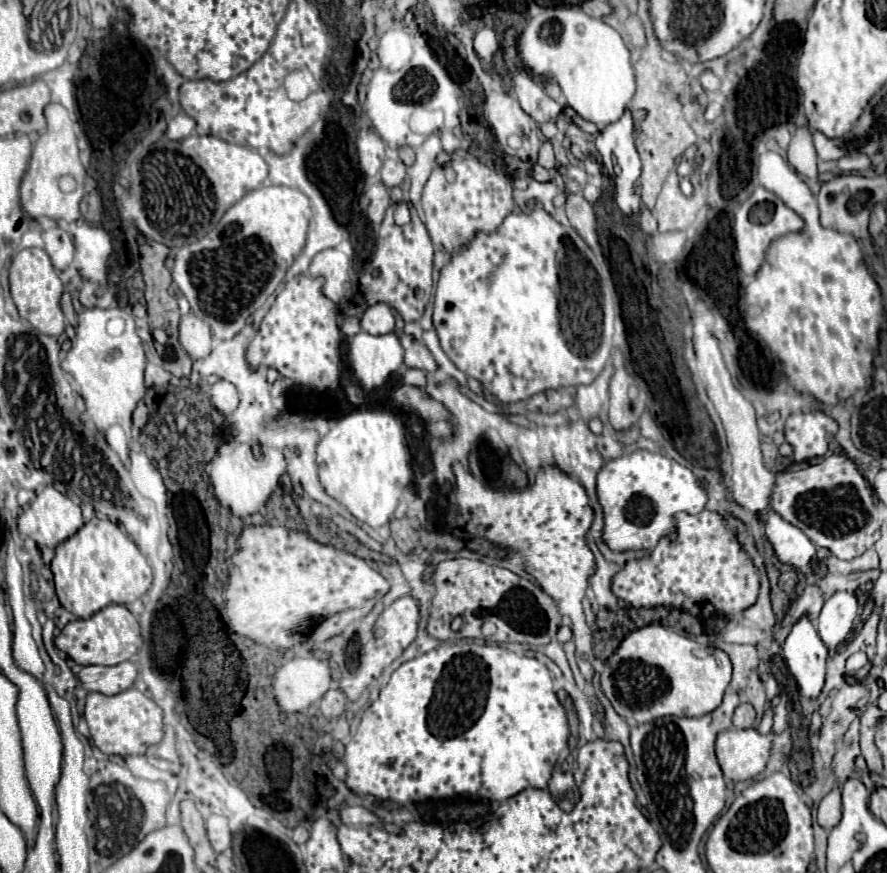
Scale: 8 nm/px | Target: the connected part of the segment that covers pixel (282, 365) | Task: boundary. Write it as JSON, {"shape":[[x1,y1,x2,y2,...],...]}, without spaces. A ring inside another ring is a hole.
{"shape":[[297,275,289,279,275,303,263,317,257,335,247,345,247,363,251,369,273,367,295,385,325,391,339,385,341,329,337,325,335,303,323,293,325,279]]}

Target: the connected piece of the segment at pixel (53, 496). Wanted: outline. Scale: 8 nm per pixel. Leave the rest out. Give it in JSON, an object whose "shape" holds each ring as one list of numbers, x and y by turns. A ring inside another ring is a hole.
{"shape":[[45,487,41,495,19,515,19,531,39,545,57,547,83,525,81,507,53,487]]}

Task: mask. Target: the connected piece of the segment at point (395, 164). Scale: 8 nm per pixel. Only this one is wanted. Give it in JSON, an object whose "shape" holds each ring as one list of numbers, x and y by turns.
{"shape":[[385,159,383,167,381,167,381,181,387,187,401,185,405,175,407,175,407,167,403,165,403,161,399,161,399,159]]}

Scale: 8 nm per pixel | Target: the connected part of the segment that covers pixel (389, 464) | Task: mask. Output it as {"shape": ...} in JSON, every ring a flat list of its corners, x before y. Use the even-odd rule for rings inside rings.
{"shape":[[355,409,335,421,317,445,317,467,325,491,373,529,391,523,403,489,413,481,403,423,389,411]]}

